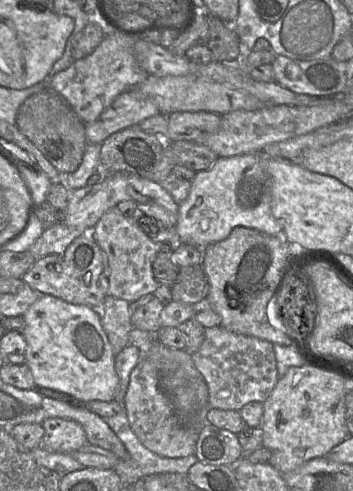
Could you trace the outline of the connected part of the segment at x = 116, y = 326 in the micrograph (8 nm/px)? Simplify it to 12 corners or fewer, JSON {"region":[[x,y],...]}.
{"region":[[111,295],[100,318],[114,357],[129,344],[129,302]]}

